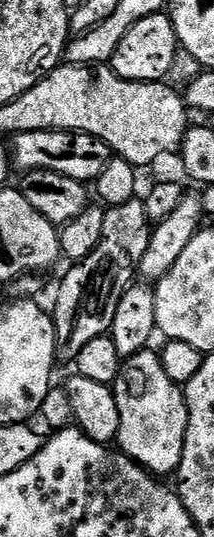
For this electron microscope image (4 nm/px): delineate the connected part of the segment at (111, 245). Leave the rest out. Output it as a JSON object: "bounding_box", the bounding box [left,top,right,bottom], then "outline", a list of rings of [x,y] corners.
{"bounding_box":[51,199,150,364],"outline":[[[140,199],[123,201],[123,205],[115,205],[106,210],[103,217],[103,237],[99,237],[99,245],[95,245],[93,252],[82,263],[74,263],[68,268],[70,271],[66,273],[65,280],[57,291],[57,304],[51,307],[57,334],[57,359],[60,362],[72,364],[79,353],[83,353],[83,345],[95,341],[95,337],[109,334],[111,321],[115,321],[115,309],[119,309],[123,293],[138,278],[143,253],[147,253],[150,230],[147,209]]]}

